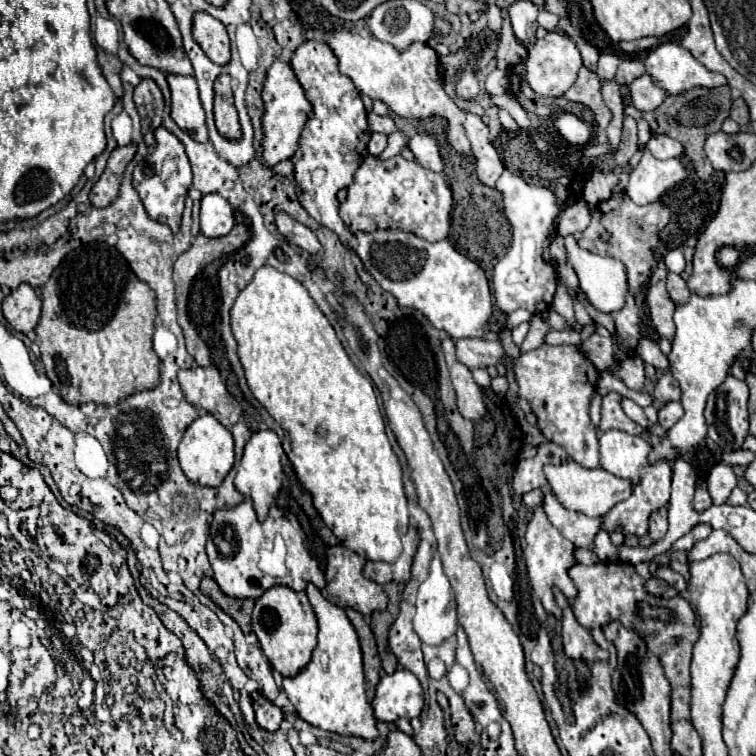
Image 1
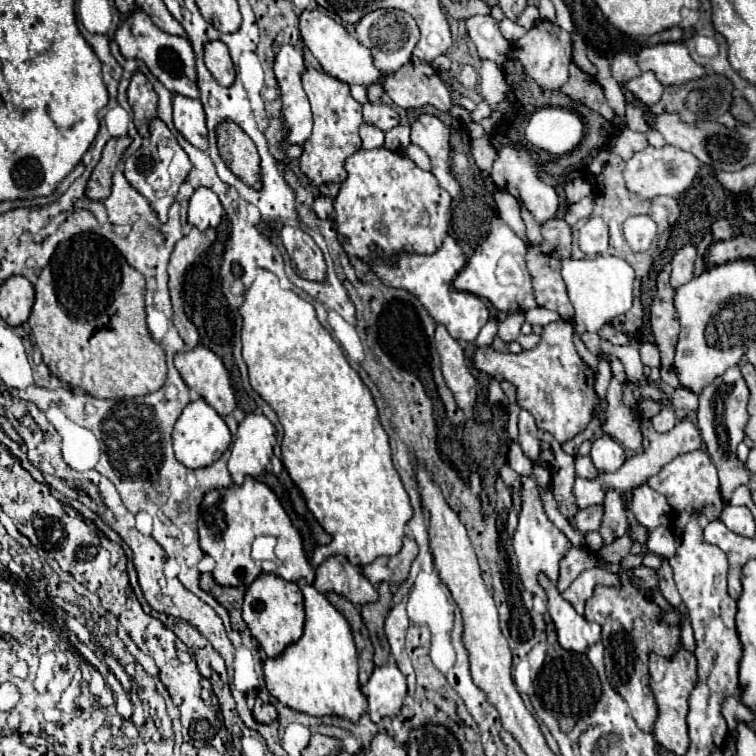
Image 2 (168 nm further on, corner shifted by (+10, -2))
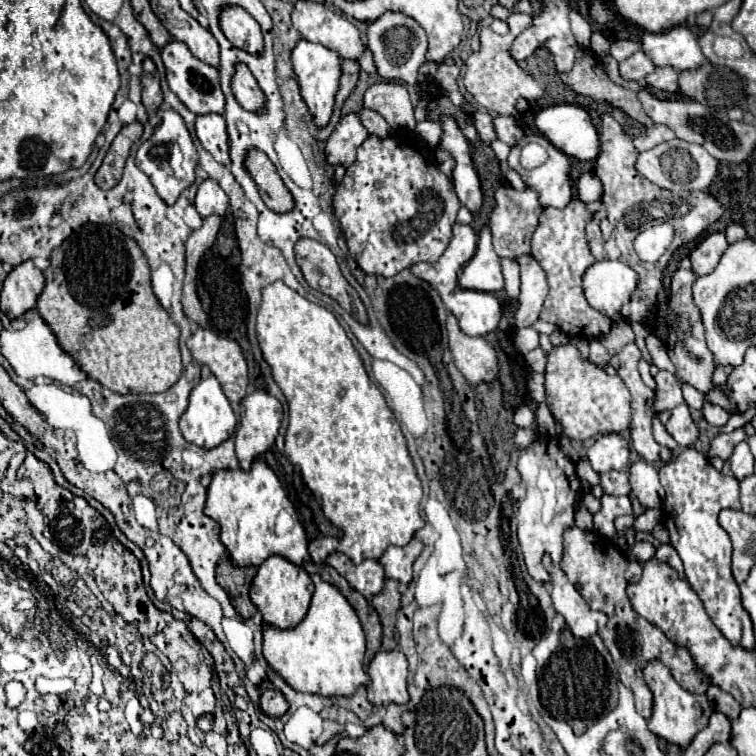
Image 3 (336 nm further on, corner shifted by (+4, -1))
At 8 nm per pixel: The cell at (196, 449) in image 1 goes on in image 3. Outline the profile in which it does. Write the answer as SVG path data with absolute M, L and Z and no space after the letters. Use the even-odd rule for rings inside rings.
M214 375L202 377L196 383L196 387L192 389L190 399L188 399L188 407L180 417L180 431L182 431L184 439L198 445L198 447L212 449L212 447L220 445L222 441L226 441L234 429L236 429L236 415L232 411L228 397L222 391L218 379Z

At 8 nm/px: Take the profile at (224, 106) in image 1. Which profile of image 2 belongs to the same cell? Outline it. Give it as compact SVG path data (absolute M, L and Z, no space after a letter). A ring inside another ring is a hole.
M220 122L216 130L216 142L228 168L248 186L260 188L260 158L254 142L246 136L246 132L240 126L234 126L234 122Z

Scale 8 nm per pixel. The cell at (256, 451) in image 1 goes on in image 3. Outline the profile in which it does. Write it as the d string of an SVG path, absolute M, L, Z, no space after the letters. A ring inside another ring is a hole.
M254 389L242 401L240 425L236 429L236 455L242 469L250 469L252 461L262 455L278 435L282 419L282 403L264 389Z

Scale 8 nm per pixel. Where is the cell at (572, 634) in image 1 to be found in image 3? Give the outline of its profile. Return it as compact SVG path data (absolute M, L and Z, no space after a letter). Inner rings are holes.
M548 554L544 555L542 563L552 577L554 607L560 615L564 615L574 637L588 639L588 637L596 635L598 627L607 622L607 616L603 612L593 611L588 607L588 603L584 601L580 591L574 587L574 583L568 581L566 573L558 565L552 565Z

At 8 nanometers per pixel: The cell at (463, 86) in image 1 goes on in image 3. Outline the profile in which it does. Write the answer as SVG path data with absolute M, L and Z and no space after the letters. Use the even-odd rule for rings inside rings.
M512 13L506 19L506 23L510 27L510 31L506 35L498 35L490 27L484 27L480 31L480 51L476 51L468 57L462 81L464 81L466 91L476 99L479 108L492 114L515 117L517 113L515 107L518 99L524 99L530 105L536 105L544 97L544 89L542 89L540 81L534 79L530 73L526 73L508 53L508 47L512 45L512 39L532 23L532 17L526 15L526 13Z

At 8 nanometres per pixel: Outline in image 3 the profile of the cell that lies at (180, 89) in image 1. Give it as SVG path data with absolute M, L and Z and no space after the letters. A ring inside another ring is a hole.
M200 115L196 119L196 137L202 143L202 147L206 151L210 151L210 155L222 163L222 165L230 165L230 157L228 157L228 131L224 125L224 117L222 115Z

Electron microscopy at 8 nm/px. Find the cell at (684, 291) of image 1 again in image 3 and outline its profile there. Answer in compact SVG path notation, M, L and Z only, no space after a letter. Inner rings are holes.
M712 233L708 235L692 253L690 253L690 259L692 259L692 271L700 277L700 275L706 275L706 273L712 273L720 261L720 257L724 255L728 247L728 241L726 241L726 235L724 233Z

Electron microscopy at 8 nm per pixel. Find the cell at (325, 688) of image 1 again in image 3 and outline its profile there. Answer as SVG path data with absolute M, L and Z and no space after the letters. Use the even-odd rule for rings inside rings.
M312 575L312 579L316 579L316 589L310 609L296 627L278 629L264 625L264 659L296 691L320 695L352 695L360 685L368 685L368 675L364 671L364 631L360 619L354 607L334 585L326 583L320 575Z

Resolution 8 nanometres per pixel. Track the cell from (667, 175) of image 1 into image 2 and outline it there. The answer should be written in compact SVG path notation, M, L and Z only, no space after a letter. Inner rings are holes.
M664 146L664 148L644 148L636 152L624 166L624 182L626 188L642 198L656 198L656 196L680 196L686 188L690 188L696 172L700 168L700 162L696 156L690 152L684 152L674 146Z

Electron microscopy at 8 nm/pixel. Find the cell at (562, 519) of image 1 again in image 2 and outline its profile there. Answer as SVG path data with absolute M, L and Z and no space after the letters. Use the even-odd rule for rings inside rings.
M592 506L592 508L580 510L576 516L568 518L568 522L570 522L570 526L572 526L574 530L578 530L578 532L582 532L582 534L588 534L588 532L600 528L600 524L602 524L602 514L604 514L602 506Z

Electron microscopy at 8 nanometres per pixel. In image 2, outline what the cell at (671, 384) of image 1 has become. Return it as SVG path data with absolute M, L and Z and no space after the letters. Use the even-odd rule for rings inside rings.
M674 388L670 400L672 400L672 406L678 408L680 412L682 410L684 412L694 412L698 408L698 398L690 390L686 390L686 388Z

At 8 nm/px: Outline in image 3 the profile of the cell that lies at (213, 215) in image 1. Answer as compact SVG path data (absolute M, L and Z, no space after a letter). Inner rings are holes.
M206 179L198 187L194 205L202 217L208 217L214 213L224 215L224 211L228 207L228 195L224 193L224 189L220 189L220 185L216 185L216 181Z

